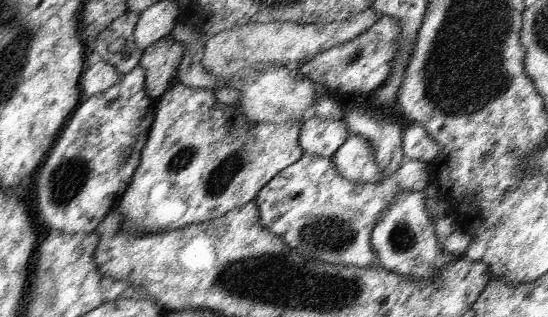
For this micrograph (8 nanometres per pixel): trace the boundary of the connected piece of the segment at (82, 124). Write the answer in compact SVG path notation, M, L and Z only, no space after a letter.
M135 65L134 69L123 76L107 90L94 94L89 98L82 98L75 110L68 116L59 138L49 148L43 164L37 168L37 188L35 188L35 202L41 220L49 230L65 233L85 233L94 231L107 213L115 208L135 168L137 158L141 158L141 151L145 144L149 124L155 118L155 102L145 90L143 68Z

